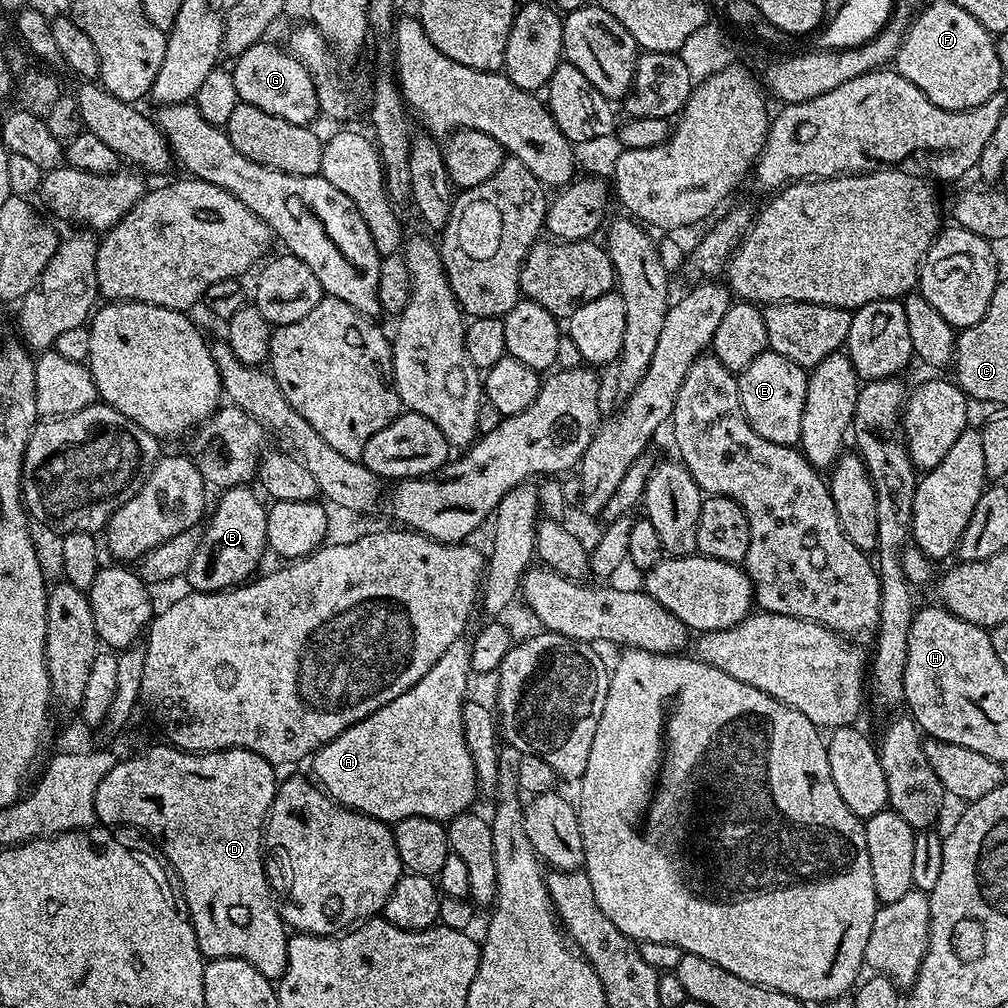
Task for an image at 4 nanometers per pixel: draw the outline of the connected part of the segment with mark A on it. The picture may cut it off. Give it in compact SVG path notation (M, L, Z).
M461 638L452 643L450 650L446 650L446 654L442 654L442 658L438 658L438 662L434 662L434 666L430 666L430 670L426 670L422 679L414 682L406 694L398 694L394 702L386 702L386 706L374 710L374 714L362 718L362 722L350 726L338 734L338 738L312 753L310 765L315 783L337 804L385 822L411 816L447 822L469 811L475 805L472 803L478 793L476 767L464 737L464 702L469 695L471 662L472 640Z

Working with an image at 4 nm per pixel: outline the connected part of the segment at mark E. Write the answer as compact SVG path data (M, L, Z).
M769 350L758 354L758 358L754 358L754 362L750 362L750 366L746 366L744 371L739 373L738 379L742 410L752 429L770 442L799 445L802 410L806 406L808 372L790 362L790 358L782 358L782 354Z

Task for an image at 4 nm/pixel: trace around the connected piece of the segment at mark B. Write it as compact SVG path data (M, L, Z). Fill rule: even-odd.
M241 486L239 488L225 488L219 493L220 501L216 504L216 509L207 517L206 523L200 532L200 541L194 550L194 558L190 558L190 566L186 573L187 587L194 592L226 592L229 588L235 588L253 579L256 567L260 564L264 552L268 548L266 538L266 518L268 508L265 501L259 495L255 496L251 492L251 487Z

